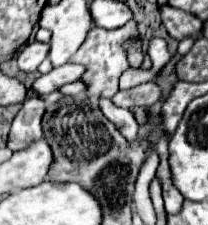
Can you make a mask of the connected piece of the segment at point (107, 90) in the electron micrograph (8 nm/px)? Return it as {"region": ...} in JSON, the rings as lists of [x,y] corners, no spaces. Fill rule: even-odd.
{"region":[[[130,20],[122,28],[116,30],[104,30],[104,28],[92,28],[84,40],[84,44],[78,48],[78,52],[72,56],[72,62],[86,66],[86,72],[82,76],[82,82],[86,84],[86,96],[88,98],[112,98],[120,86],[120,74],[130,68],[128,56],[124,56],[124,40],[132,40],[132,36],[138,36],[136,20]]]}

